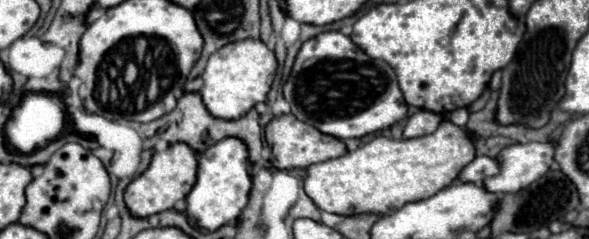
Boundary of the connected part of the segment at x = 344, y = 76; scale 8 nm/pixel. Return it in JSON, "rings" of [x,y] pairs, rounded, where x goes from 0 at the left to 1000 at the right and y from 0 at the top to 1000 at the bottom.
{"rings":[[[570,126],[547,134],[543,151],[533,151],[530,167],[520,167],[513,184],[509,218],[503,226],[492,326],[482,351],[482,418],[492,435],[496,477],[509,510],[526,519],[537,544],[570,569],[577,586],[615,577],[621,561],[655,544],[666,519],[689,494],[689,469],[693,469],[693,444],[676,368],[666,285],[652,251],[628,243],[591,151],[584,151],[581,134],[570,134]]]}

